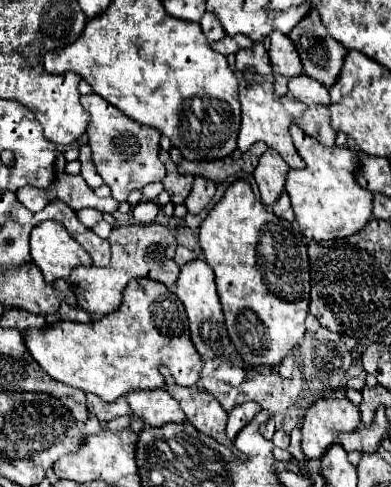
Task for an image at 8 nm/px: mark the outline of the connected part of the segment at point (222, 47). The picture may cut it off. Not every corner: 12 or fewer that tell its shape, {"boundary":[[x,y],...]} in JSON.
{"boundary":[[223,38],[211,44],[213,50],[225,56],[251,48],[245,38]]}

